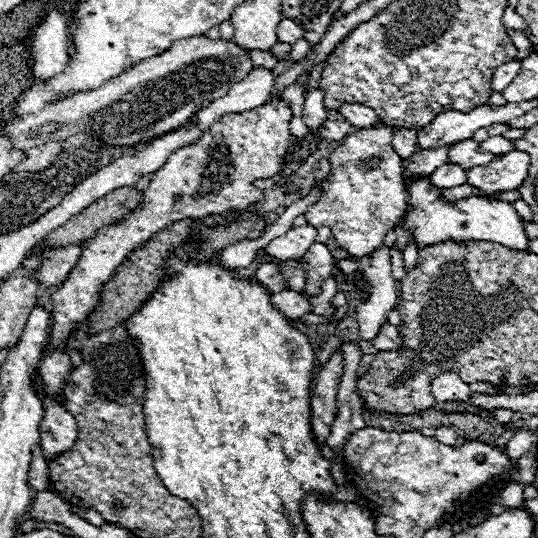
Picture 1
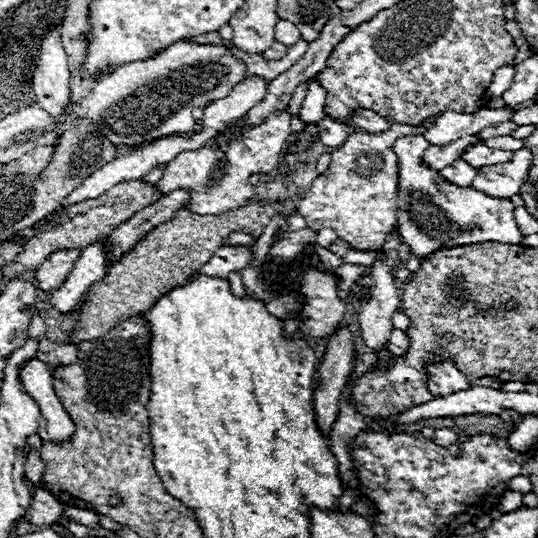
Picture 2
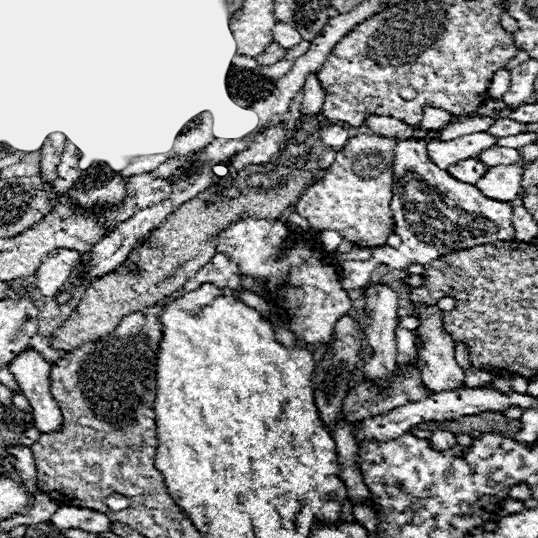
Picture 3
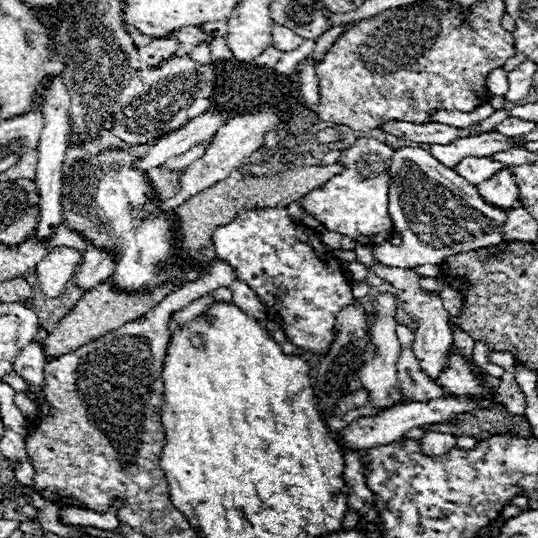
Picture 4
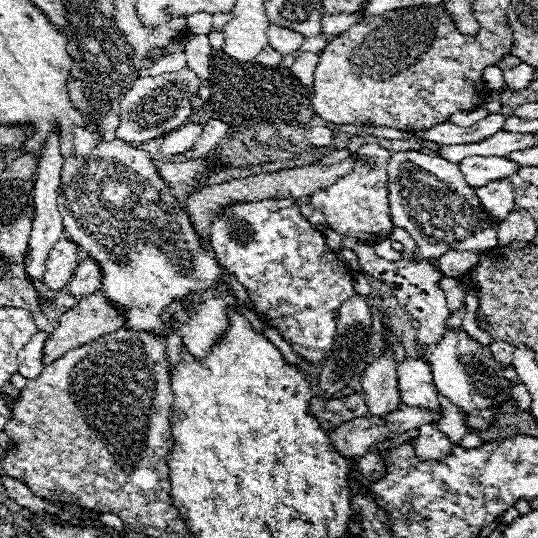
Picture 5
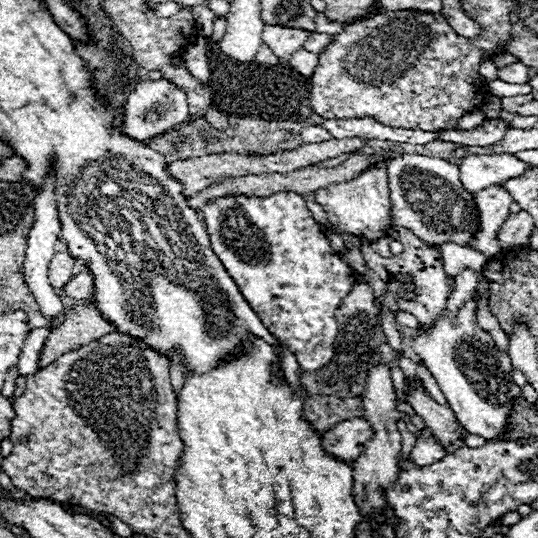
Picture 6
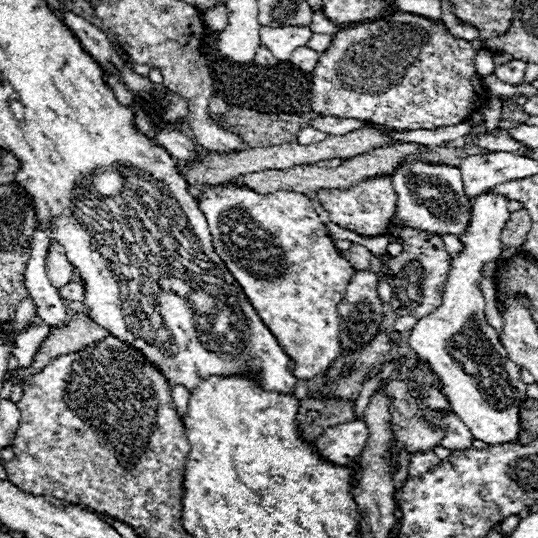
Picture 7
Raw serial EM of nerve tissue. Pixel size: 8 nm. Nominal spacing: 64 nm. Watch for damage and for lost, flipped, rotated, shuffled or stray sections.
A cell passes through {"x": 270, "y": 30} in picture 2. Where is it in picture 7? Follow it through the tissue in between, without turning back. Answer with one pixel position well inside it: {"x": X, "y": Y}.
{"x": 239, "y": 42}

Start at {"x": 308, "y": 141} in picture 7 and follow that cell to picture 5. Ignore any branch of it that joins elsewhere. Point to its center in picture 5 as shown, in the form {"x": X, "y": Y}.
{"x": 318, "y": 136}

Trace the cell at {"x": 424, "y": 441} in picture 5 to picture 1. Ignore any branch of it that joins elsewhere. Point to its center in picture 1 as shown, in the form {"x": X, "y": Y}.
{"x": 449, "y": 437}

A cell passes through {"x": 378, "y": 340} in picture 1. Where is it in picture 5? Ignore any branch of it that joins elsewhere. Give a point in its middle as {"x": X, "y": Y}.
{"x": 417, "y": 389}

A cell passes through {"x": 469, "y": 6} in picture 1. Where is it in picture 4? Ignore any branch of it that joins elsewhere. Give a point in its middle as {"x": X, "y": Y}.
{"x": 362, "y": 81}

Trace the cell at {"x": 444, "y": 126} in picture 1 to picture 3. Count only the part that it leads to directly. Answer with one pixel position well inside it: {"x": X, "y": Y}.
{"x": 462, "y": 126}

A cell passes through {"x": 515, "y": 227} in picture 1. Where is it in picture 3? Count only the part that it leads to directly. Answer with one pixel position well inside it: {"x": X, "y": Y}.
{"x": 434, "y": 216}

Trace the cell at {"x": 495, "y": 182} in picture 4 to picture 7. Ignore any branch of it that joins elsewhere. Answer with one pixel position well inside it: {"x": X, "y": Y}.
{"x": 483, "y": 387}

